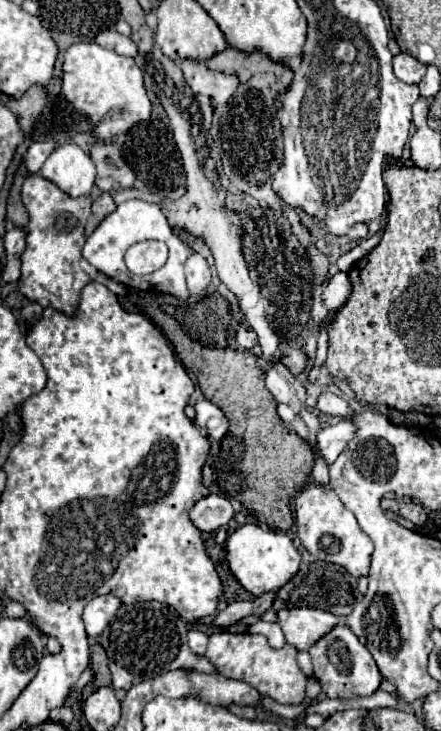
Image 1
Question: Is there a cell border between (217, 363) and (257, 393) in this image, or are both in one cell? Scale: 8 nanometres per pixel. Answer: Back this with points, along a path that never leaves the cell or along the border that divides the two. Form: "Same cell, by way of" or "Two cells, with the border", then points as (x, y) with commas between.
Same cell, by way of (234, 380)

